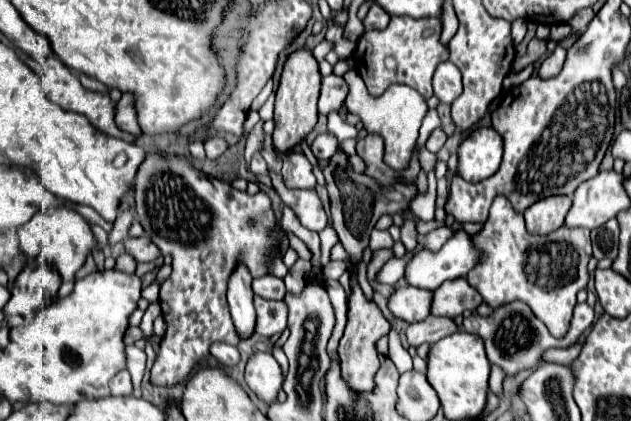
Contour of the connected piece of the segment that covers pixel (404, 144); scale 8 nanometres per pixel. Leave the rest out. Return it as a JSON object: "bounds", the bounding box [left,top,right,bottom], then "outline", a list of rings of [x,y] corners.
{"bounds":[344,70,428,170],"outline":[[[357,70],[346,72],[344,78],[350,86],[350,94],[346,98],[348,112],[358,114],[368,132],[380,134],[384,138],[384,146],[386,146],[384,160],[390,168],[394,168],[394,170],[406,168],[406,164],[412,156],[412,150],[414,150],[414,142],[418,138],[418,128],[428,112],[426,100],[418,92],[414,92],[414,88],[406,88],[402,84],[394,84],[380,98],[372,98]]]}

